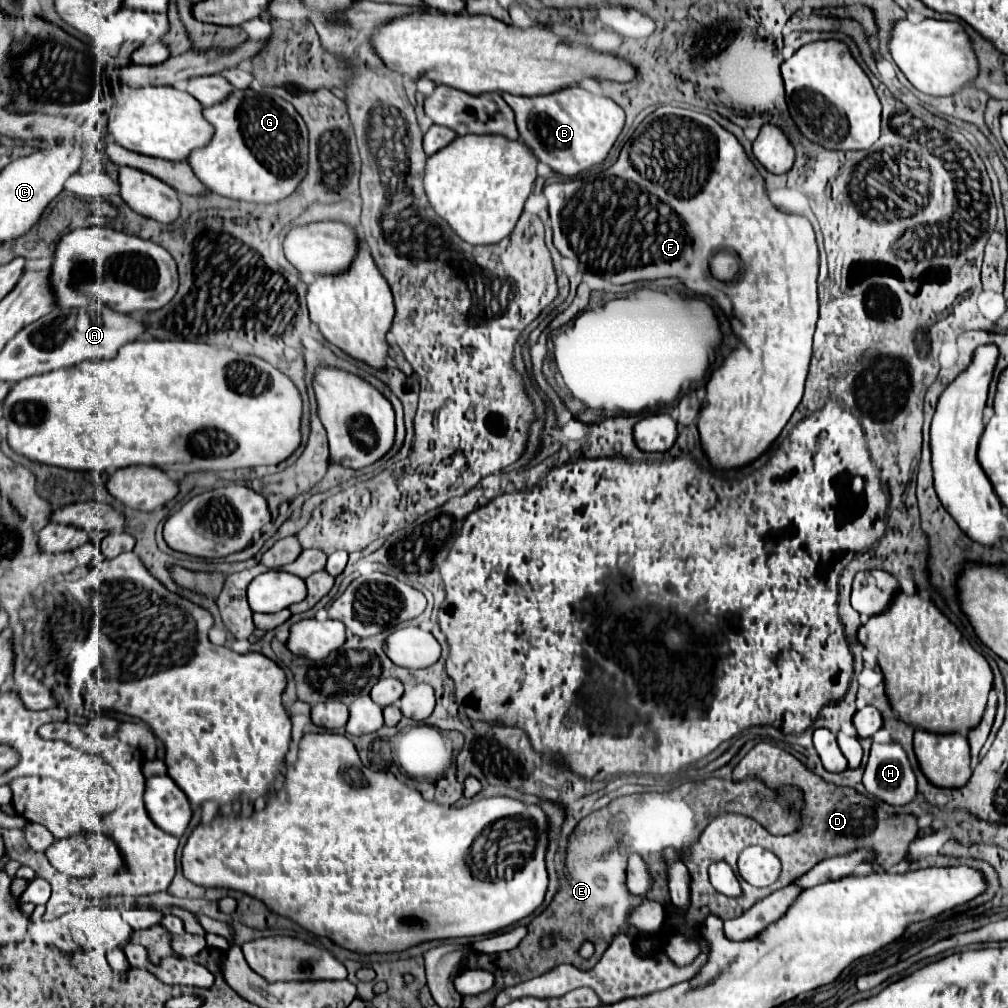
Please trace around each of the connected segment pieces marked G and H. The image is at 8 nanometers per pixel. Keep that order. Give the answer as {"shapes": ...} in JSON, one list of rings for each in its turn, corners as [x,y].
{"shapes":[[[[235,88],[223,102],[209,106],[203,112],[205,120],[215,128],[215,134],[207,146],[197,148],[189,154],[187,164],[191,166],[195,176],[203,182],[203,186],[207,186],[207,190],[235,200],[273,204],[289,196],[297,188],[299,180],[303,180],[307,172],[307,128],[303,118],[287,100],[279,96],[271,98],[251,88],[247,90]]],[[[899,742],[871,746],[863,774],[865,788],[887,804],[907,804],[917,792],[917,778]]]]}

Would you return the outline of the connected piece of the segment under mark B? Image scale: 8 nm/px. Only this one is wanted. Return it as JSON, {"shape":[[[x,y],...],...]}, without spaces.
{"shape":[[[579,86],[561,88],[543,96],[503,94],[503,98],[515,112],[523,144],[531,148],[539,162],[551,166],[563,176],[575,176],[581,170],[603,162],[625,122],[625,112],[617,102],[609,96],[591,94]]]}

